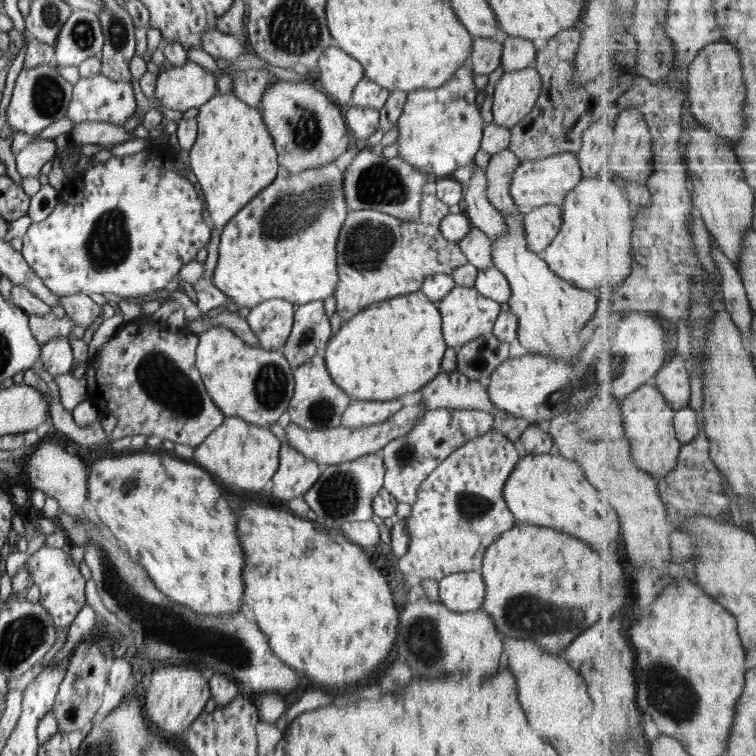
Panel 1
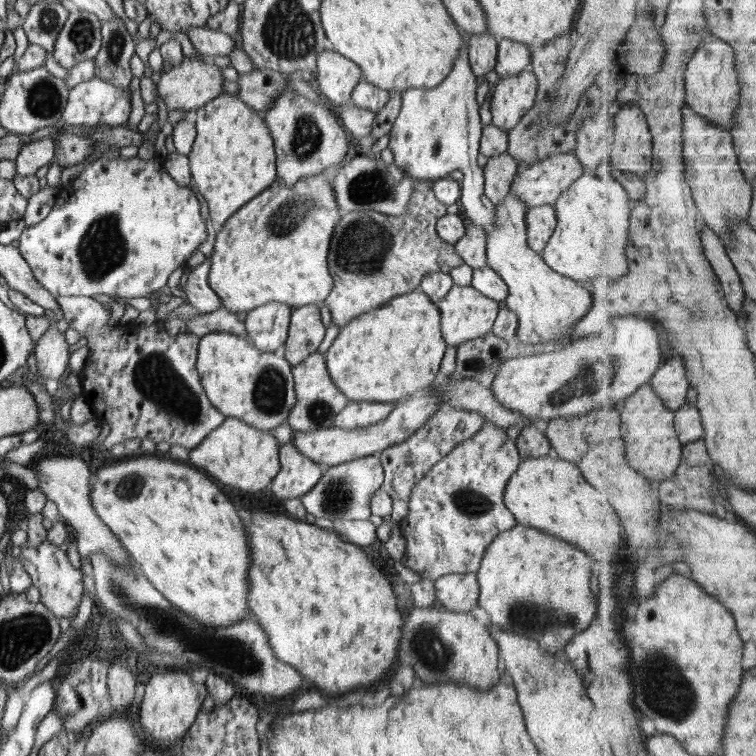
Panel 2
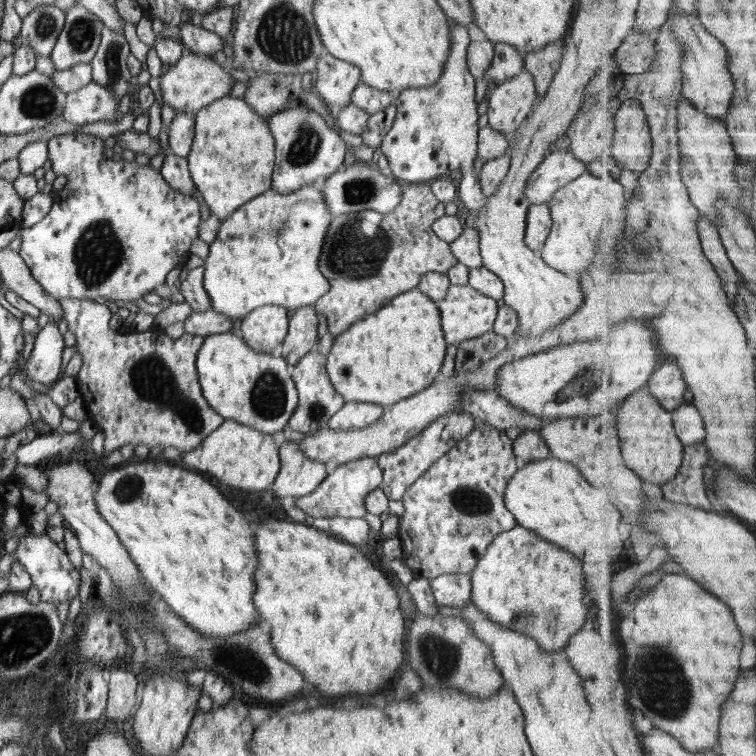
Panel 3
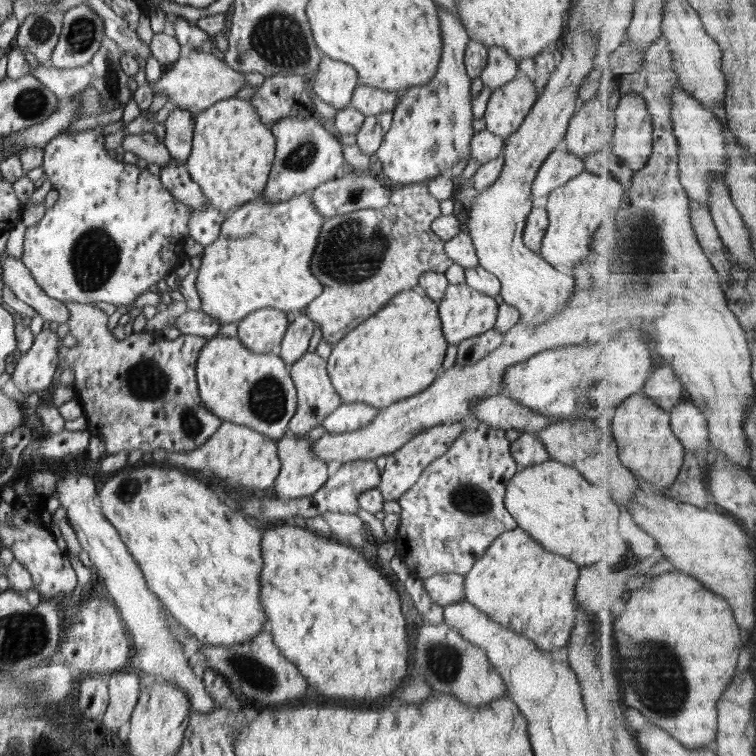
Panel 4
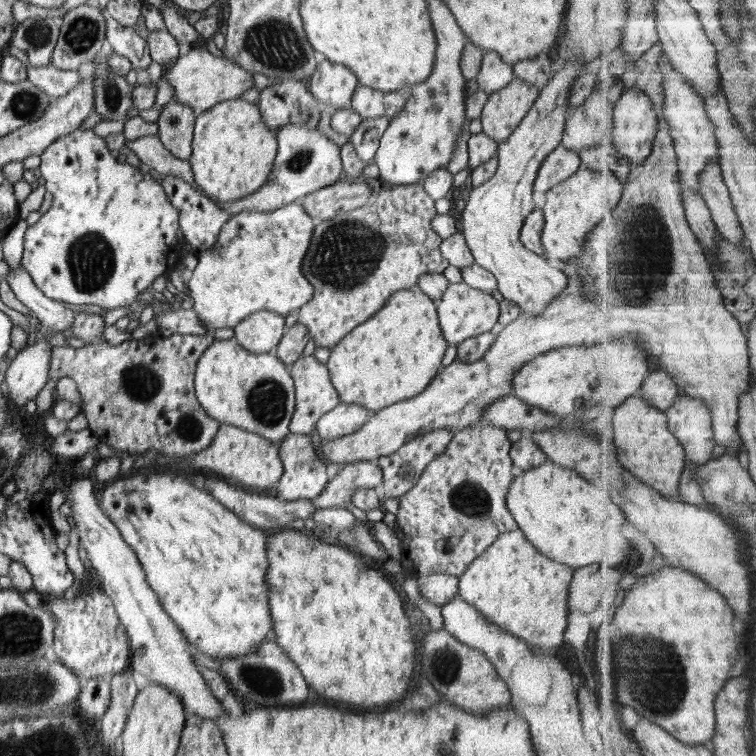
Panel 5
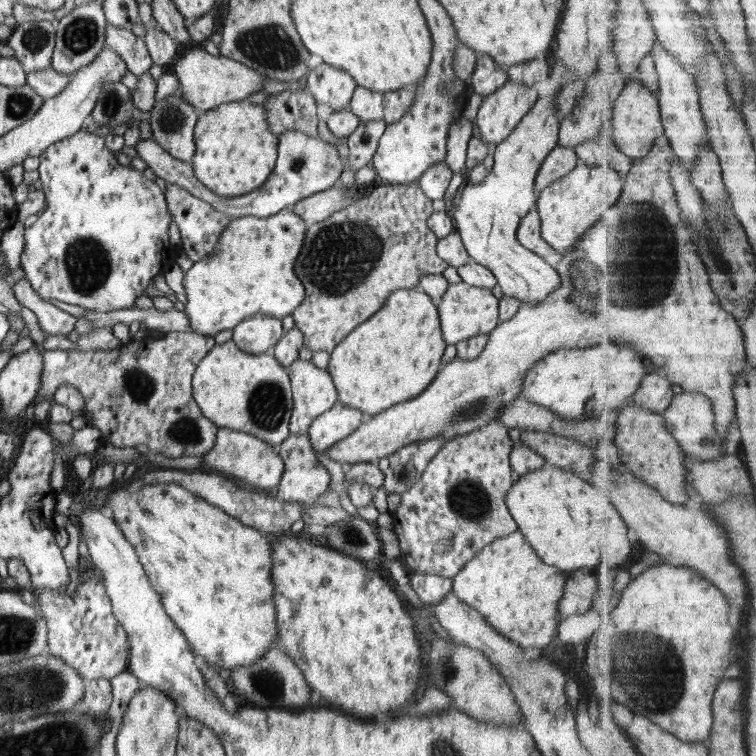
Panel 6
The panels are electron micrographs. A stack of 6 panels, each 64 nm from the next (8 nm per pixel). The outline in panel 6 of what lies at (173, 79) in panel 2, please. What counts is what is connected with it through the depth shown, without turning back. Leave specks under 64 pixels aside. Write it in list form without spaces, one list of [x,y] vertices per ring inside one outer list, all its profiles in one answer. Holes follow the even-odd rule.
[[[204,49],[184,53],[174,64],[173,74],[178,78],[181,97],[195,108],[198,116],[227,102],[247,100],[266,84],[264,74],[258,74],[249,66],[221,54],[212,56]]]

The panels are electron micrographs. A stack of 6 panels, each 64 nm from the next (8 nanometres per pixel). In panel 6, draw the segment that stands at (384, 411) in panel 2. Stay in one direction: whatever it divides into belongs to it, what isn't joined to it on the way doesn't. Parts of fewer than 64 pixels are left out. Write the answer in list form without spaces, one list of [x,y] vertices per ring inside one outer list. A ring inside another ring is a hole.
[[[337,402],[310,425],[307,434],[315,452],[326,454],[329,446],[353,433],[363,424],[364,419],[365,415],[361,410]]]

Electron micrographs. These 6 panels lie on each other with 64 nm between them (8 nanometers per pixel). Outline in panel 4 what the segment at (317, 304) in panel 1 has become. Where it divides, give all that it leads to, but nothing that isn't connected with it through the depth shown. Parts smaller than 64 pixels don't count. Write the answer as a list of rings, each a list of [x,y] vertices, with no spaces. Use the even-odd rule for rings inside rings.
[[[302,312],[297,313],[293,322],[289,323],[286,334],[281,342],[280,357],[288,365],[293,365],[307,353],[310,338],[314,334],[315,322]]]

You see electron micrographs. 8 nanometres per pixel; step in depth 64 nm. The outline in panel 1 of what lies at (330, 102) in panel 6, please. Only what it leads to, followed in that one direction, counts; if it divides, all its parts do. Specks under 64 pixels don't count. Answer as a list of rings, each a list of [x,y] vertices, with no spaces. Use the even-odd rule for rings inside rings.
[[[334,44],[321,52],[317,66],[324,92],[341,105],[350,103],[356,85],[365,77],[362,63]]]

